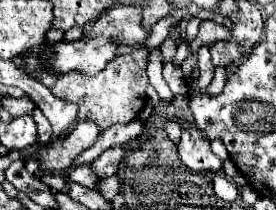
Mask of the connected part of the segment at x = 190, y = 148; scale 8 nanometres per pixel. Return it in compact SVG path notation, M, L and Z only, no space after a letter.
M182 121L180 125L184 125L184 133L182 133L182 139L178 145L178 153L180 153L182 163L192 171L208 171L208 173L222 175L222 159L218 159L210 151L208 139L204 139L196 131L194 123Z

